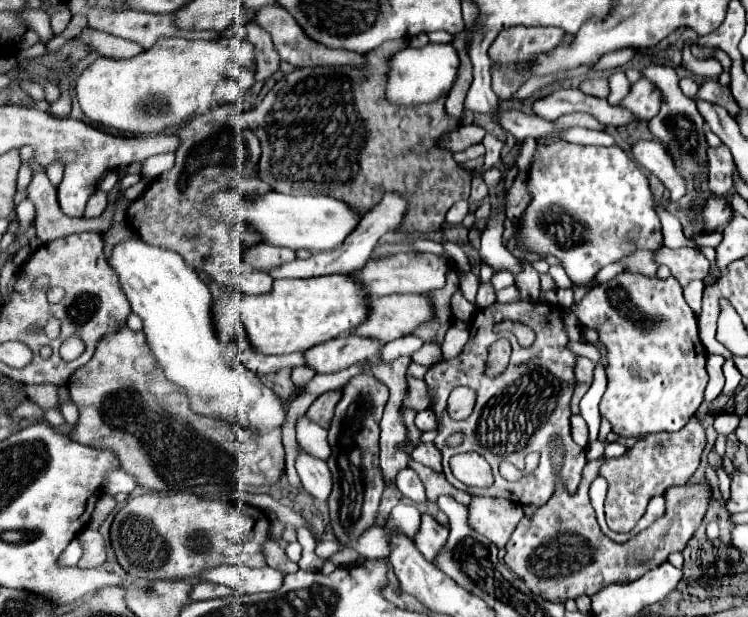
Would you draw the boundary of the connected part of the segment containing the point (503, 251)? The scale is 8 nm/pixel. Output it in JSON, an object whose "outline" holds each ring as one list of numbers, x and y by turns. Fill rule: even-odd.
{"outline":[[495,208,485,232,481,234,481,246,479,246,479,258,483,264,489,264,493,270,519,274,523,270,521,260,517,260,501,242,503,234,503,220,501,220,501,208]]}

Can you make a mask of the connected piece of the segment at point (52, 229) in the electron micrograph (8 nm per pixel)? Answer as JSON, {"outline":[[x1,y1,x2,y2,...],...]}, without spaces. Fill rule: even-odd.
{"outline":[[43,170,33,174,33,180,31,180,27,192,29,192,29,200,33,200,33,204,37,208,35,228,37,228,37,238,43,244,53,242,53,240,63,238,63,236,69,236,69,234,79,234,79,232,89,232,89,230,103,234,111,226,115,206,119,206,119,204,125,208,129,206,129,200,123,198,121,202,109,206,99,218,77,218,77,220,73,220,71,216,65,216,61,212,55,188]]}

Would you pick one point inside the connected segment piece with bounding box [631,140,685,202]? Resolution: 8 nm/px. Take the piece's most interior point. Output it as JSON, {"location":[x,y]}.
{"location":[650,154]}

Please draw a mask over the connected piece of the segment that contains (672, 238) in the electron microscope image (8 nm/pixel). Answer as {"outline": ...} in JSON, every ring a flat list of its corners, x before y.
{"outline":[[657,206,657,210,659,210,659,216,661,216,661,224,663,224,663,238,665,238,663,244,667,248,697,247,695,242,685,237,683,230,681,230,681,224,675,216,667,214,661,206]]}

